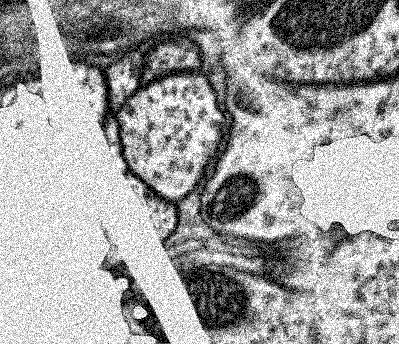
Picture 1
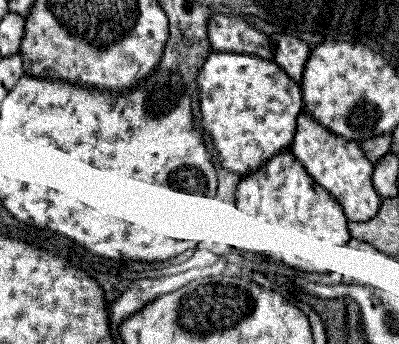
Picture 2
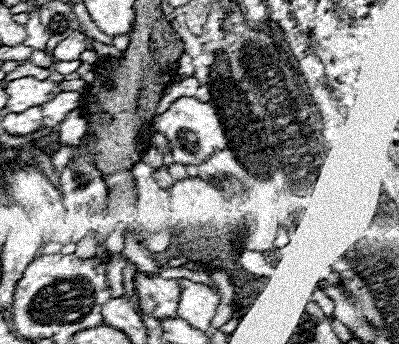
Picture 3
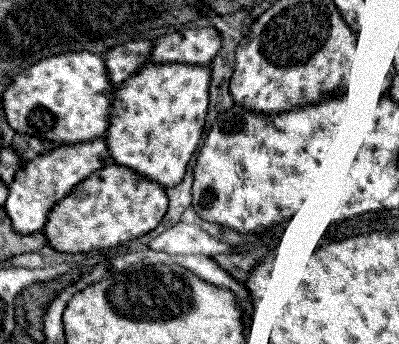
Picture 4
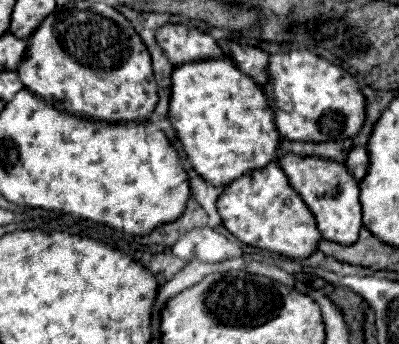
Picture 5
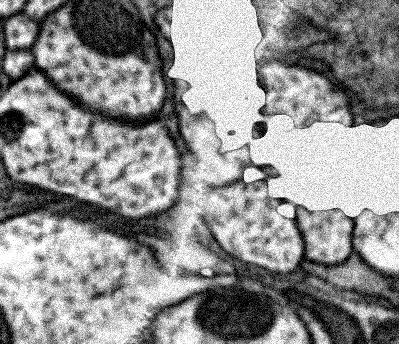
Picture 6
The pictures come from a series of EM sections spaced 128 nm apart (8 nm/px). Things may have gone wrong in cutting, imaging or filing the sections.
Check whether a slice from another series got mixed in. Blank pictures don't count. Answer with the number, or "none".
3

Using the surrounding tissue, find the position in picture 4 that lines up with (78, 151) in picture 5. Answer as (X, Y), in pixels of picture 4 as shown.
(305, 146)

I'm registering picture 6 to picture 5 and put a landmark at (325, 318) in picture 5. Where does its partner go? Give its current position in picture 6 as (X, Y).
(309, 336)

